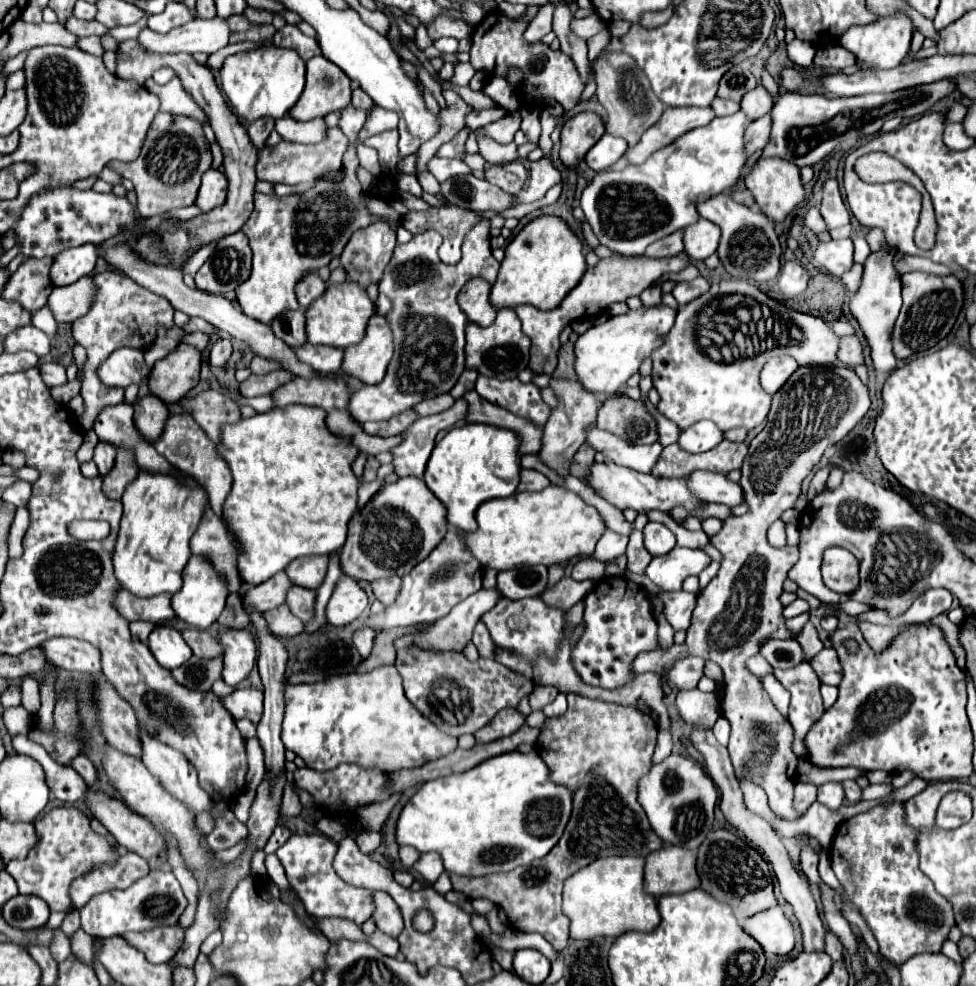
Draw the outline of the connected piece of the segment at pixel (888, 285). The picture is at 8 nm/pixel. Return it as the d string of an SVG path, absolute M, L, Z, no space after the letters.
M882 248L878 252L872 252L864 264L862 284L860 284L858 292L850 298L850 312L856 316L860 328L870 344L876 372L892 372L898 364L898 360L892 352L892 344L890 344L892 328L894 328L894 322L896 322L900 306L902 306L900 274L896 272L896 268L892 264L894 254L896 254L896 250L892 250L892 248Z

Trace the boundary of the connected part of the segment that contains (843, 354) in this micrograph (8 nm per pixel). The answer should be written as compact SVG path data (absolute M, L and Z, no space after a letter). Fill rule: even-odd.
M844 336L844 338L840 338L838 360L844 362L846 366L852 366L852 368L858 366L858 364L864 364L862 342L856 336Z

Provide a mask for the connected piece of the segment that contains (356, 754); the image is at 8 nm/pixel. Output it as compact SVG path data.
M378 666L368 674L336 674L326 682L286 684L282 742L318 772L342 762L378 768L386 774L418 768L456 750L458 740L440 732L408 702L396 666Z

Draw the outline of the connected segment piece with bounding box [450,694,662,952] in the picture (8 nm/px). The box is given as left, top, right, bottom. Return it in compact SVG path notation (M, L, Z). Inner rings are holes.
M568 694L568 710L562 716L546 718L544 726L540 728L540 736L536 740L536 750L540 758L552 770L552 780L568 786L574 792L574 808L570 822L564 830L560 842L548 852L548 858L540 858L530 862L528 866L514 868L506 874L488 874L480 878L468 878L450 874L452 888L462 892L466 898L488 898L500 910L504 910L510 926L518 932L538 932L542 934L556 950L564 950L568 946L568 918L562 914L562 882L572 876L576 870L588 866L596 858L608 856L642 856L646 858L650 852L662 848L660 838L650 828L650 822L638 804L638 780L648 774L652 762L652 752L656 748L658 728L654 720L640 710L626 708L614 702L590 700L580 694Z

